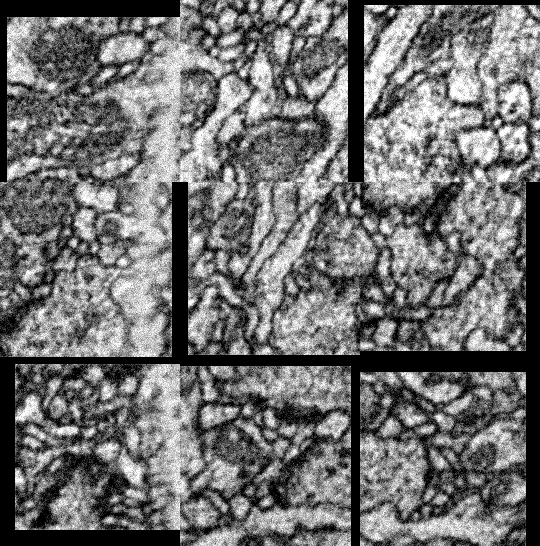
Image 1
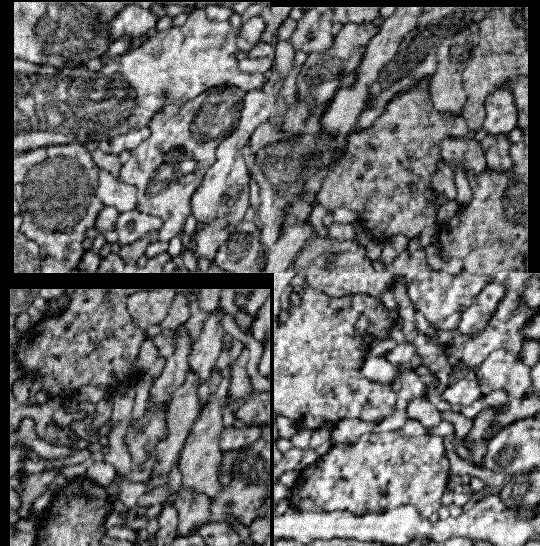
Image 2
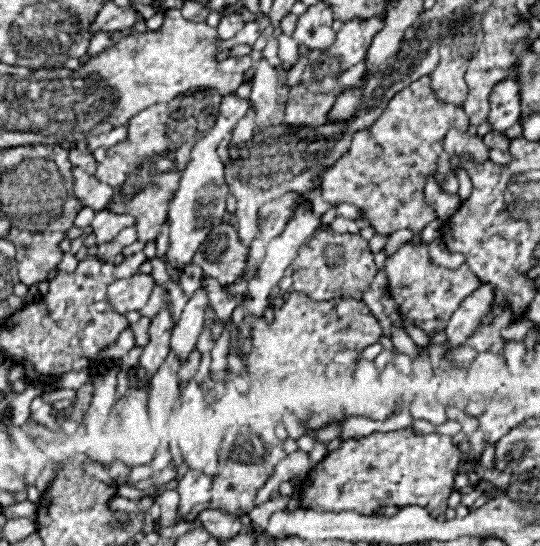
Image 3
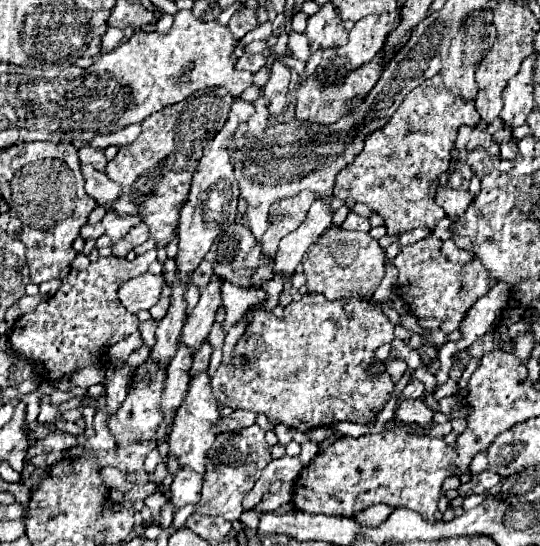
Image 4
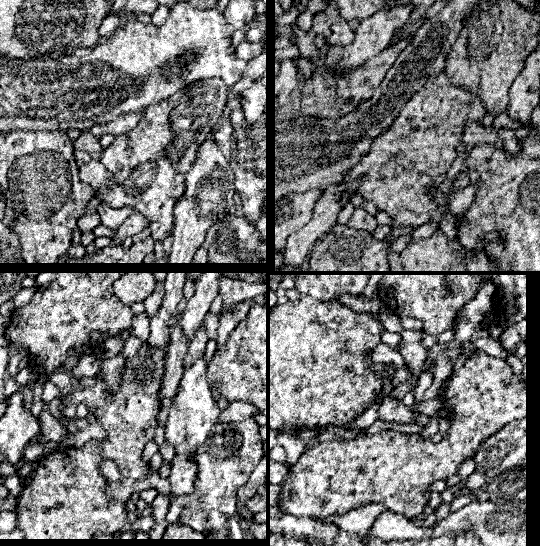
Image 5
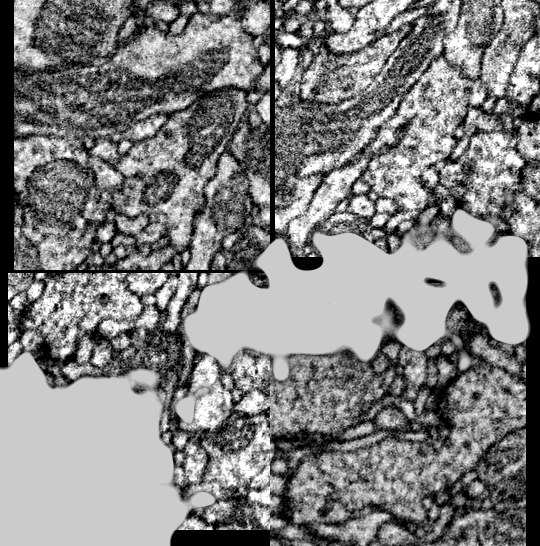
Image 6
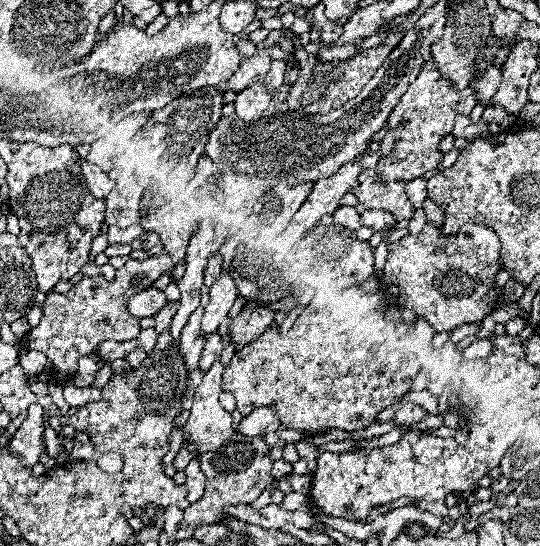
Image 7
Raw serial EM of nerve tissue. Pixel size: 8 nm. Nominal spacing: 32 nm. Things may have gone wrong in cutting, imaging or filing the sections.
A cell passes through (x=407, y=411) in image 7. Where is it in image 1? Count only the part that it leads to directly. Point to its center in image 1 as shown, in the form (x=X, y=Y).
(x=410, y=416)

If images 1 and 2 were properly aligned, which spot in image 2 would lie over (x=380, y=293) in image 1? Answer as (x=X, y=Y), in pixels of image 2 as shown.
(x=399, y=315)

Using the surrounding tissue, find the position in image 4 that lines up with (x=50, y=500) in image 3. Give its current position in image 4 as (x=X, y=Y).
(x=39, y=502)

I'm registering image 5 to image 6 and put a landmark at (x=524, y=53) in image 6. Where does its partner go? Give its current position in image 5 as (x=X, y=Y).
(x=524, y=67)

